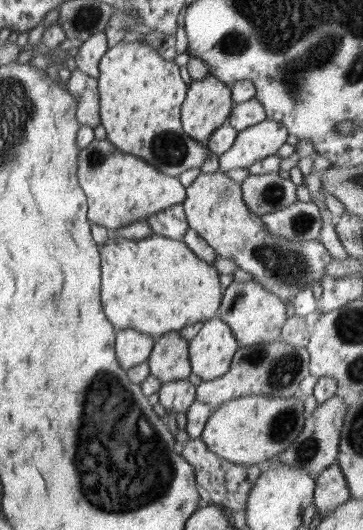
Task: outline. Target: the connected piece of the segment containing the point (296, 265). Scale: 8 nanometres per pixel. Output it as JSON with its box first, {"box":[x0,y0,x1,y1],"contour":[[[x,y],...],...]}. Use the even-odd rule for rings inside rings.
{"box":[182,171,334,316],"contour":[[[216,171],[213,174],[200,174],[188,188],[186,188],[186,198],[182,202],[183,209],[185,212],[185,217],[187,218],[187,223],[189,224],[189,228],[196,231],[206,242],[208,242],[208,246],[216,252],[217,255],[224,257],[226,259],[234,260],[234,263],[242,270],[246,272],[250,272],[253,276],[253,280],[259,282],[265,289],[268,289],[270,292],[273,292],[276,296],[279,296],[284,302],[290,304],[286,305],[290,309],[288,310],[288,316],[292,316],[294,314],[293,299],[298,294],[298,292],[302,292],[302,290],[306,288],[311,288],[316,282],[320,282],[321,278],[324,274],[328,274],[328,264],[330,264],[334,259],[330,256],[328,250],[321,243],[320,239],[317,240],[303,240],[302,242],[299,239],[288,239],[286,237],[282,237],[282,235],[273,234],[267,227],[263,219],[260,215],[254,214],[246,205],[243,199],[243,192],[240,190],[240,184],[238,182],[234,182],[232,178],[229,178],[224,171]]]}

